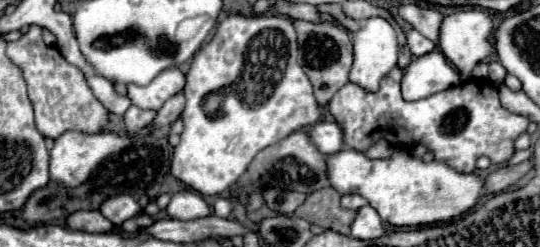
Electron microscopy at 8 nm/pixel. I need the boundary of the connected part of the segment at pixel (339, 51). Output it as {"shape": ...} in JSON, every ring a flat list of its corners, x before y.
{"shape":[[295,21,293,25,299,35,299,51,305,73,313,81,319,105,325,105,335,95,335,91,339,91,349,81,349,71,353,65,353,41,349,37,349,31,335,23,313,25,307,21]]}

